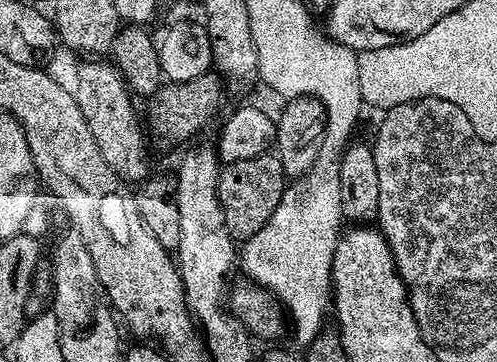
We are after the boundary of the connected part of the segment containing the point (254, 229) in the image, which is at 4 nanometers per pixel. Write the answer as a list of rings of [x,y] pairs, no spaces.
[[[274,153],[226,163],[219,171],[219,204],[232,239],[246,240],[261,232],[269,224],[284,189],[283,163]]]

